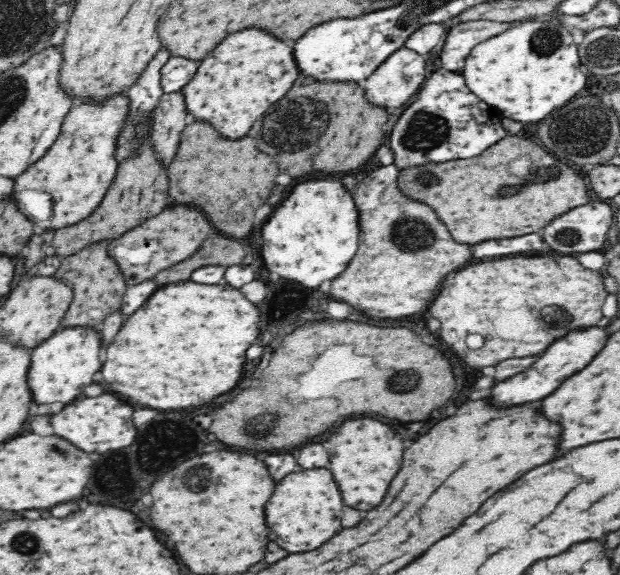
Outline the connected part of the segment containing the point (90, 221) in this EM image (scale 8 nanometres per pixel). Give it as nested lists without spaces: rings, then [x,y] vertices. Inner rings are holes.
[[[154,112],[137,118],[135,122],[137,144],[133,152],[118,166],[115,180],[99,206],[81,222],[55,230],[53,246],[57,256],[71,256],[93,242],[115,239],[132,228],[137,228],[137,225],[143,224],[147,218],[153,218],[159,212],[163,212],[163,208],[167,206],[167,198],[169,198],[169,190],[167,190],[169,178],[167,178],[167,168],[161,166],[161,162],[157,160],[154,142],[151,142],[153,116]]]

